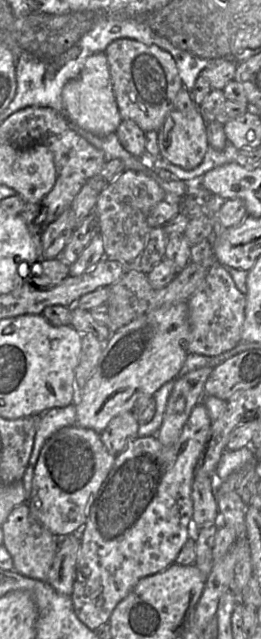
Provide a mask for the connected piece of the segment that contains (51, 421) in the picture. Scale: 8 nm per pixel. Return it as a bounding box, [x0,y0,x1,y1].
[29,403,76,466]

